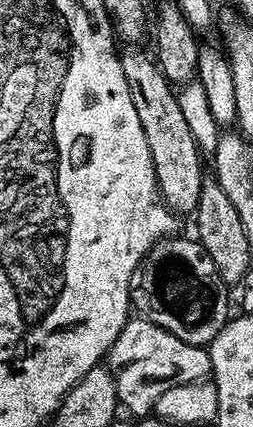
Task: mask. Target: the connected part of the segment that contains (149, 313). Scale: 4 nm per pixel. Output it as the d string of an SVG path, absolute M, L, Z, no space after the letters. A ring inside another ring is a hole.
M169 237L161 239L150 248L144 260L137 265L130 277L128 298L131 306L136 307L143 318L154 325L166 329L166 333L174 333L178 341L186 341L195 347L207 348L209 343L218 337L221 329L228 324L230 312L230 291L222 281L222 277L214 269L214 260L210 253L195 238L180 239ZM193 275L196 279L205 279L212 283L212 308L209 311L192 311L196 299L191 295Z

